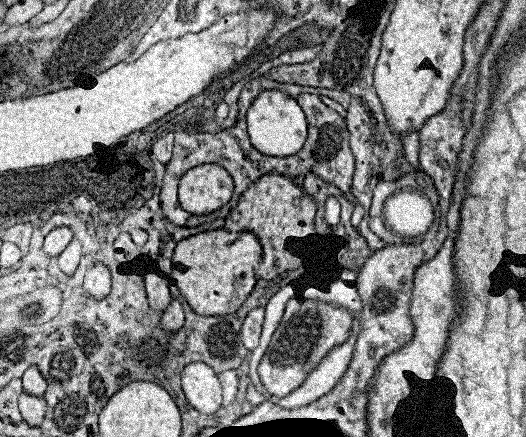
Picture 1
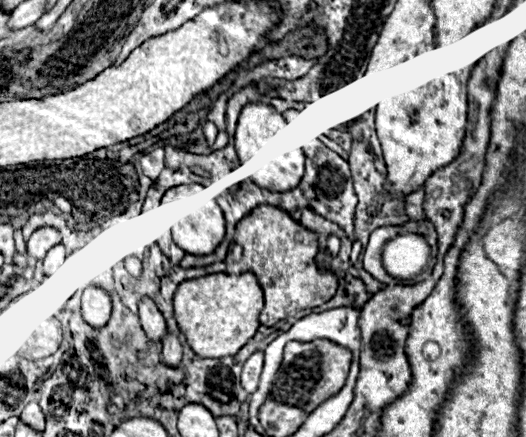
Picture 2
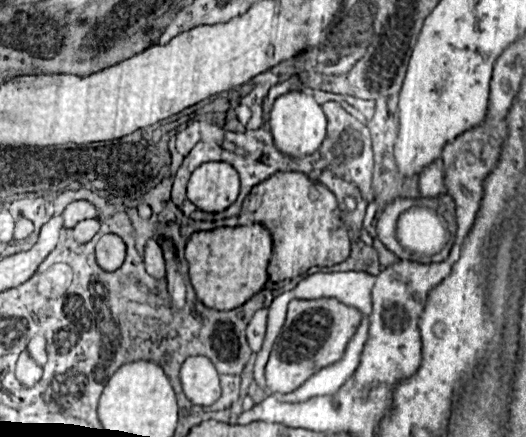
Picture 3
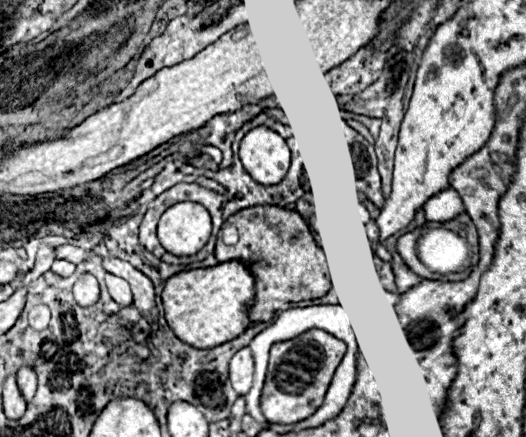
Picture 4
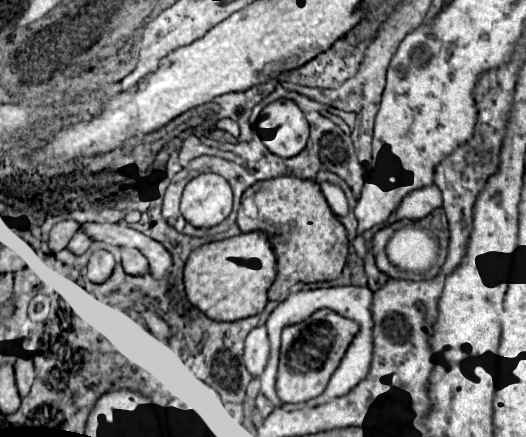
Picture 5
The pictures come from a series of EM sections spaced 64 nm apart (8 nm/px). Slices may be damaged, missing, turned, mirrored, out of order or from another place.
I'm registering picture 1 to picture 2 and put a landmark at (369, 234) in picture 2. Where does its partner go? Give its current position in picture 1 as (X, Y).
(371, 192)

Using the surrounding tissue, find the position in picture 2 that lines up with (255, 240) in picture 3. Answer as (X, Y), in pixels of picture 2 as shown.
(247, 286)

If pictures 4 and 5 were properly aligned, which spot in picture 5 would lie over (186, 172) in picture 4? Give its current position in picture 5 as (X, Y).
(205, 143)

